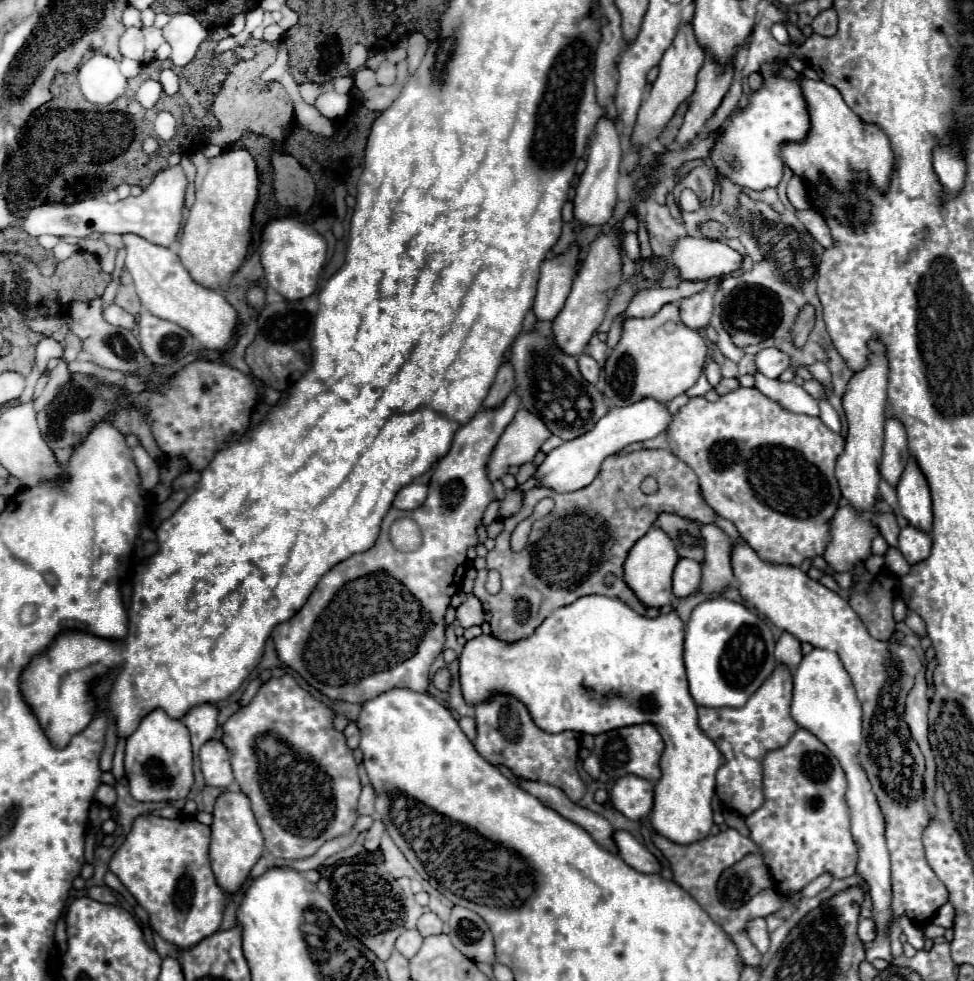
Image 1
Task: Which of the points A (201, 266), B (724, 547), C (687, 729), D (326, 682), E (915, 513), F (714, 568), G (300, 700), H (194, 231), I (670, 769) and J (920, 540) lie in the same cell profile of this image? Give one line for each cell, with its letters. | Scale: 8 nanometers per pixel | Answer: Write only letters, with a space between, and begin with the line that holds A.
A H
B F
C I
D
E
G
J

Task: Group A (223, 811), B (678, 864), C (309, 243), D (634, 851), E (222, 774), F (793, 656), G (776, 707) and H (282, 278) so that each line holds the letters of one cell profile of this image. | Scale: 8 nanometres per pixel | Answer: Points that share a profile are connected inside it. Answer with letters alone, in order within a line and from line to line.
A
B
C H
D
E
F
G

